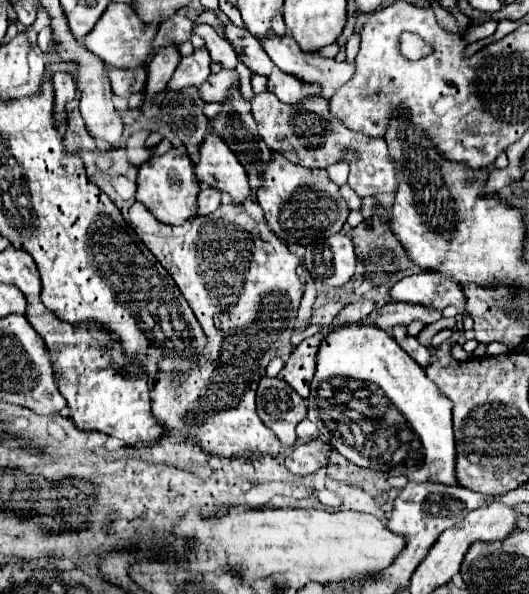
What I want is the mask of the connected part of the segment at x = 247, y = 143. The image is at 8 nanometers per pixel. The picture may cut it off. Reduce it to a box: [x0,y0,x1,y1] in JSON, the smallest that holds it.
[213,89,273,193]

